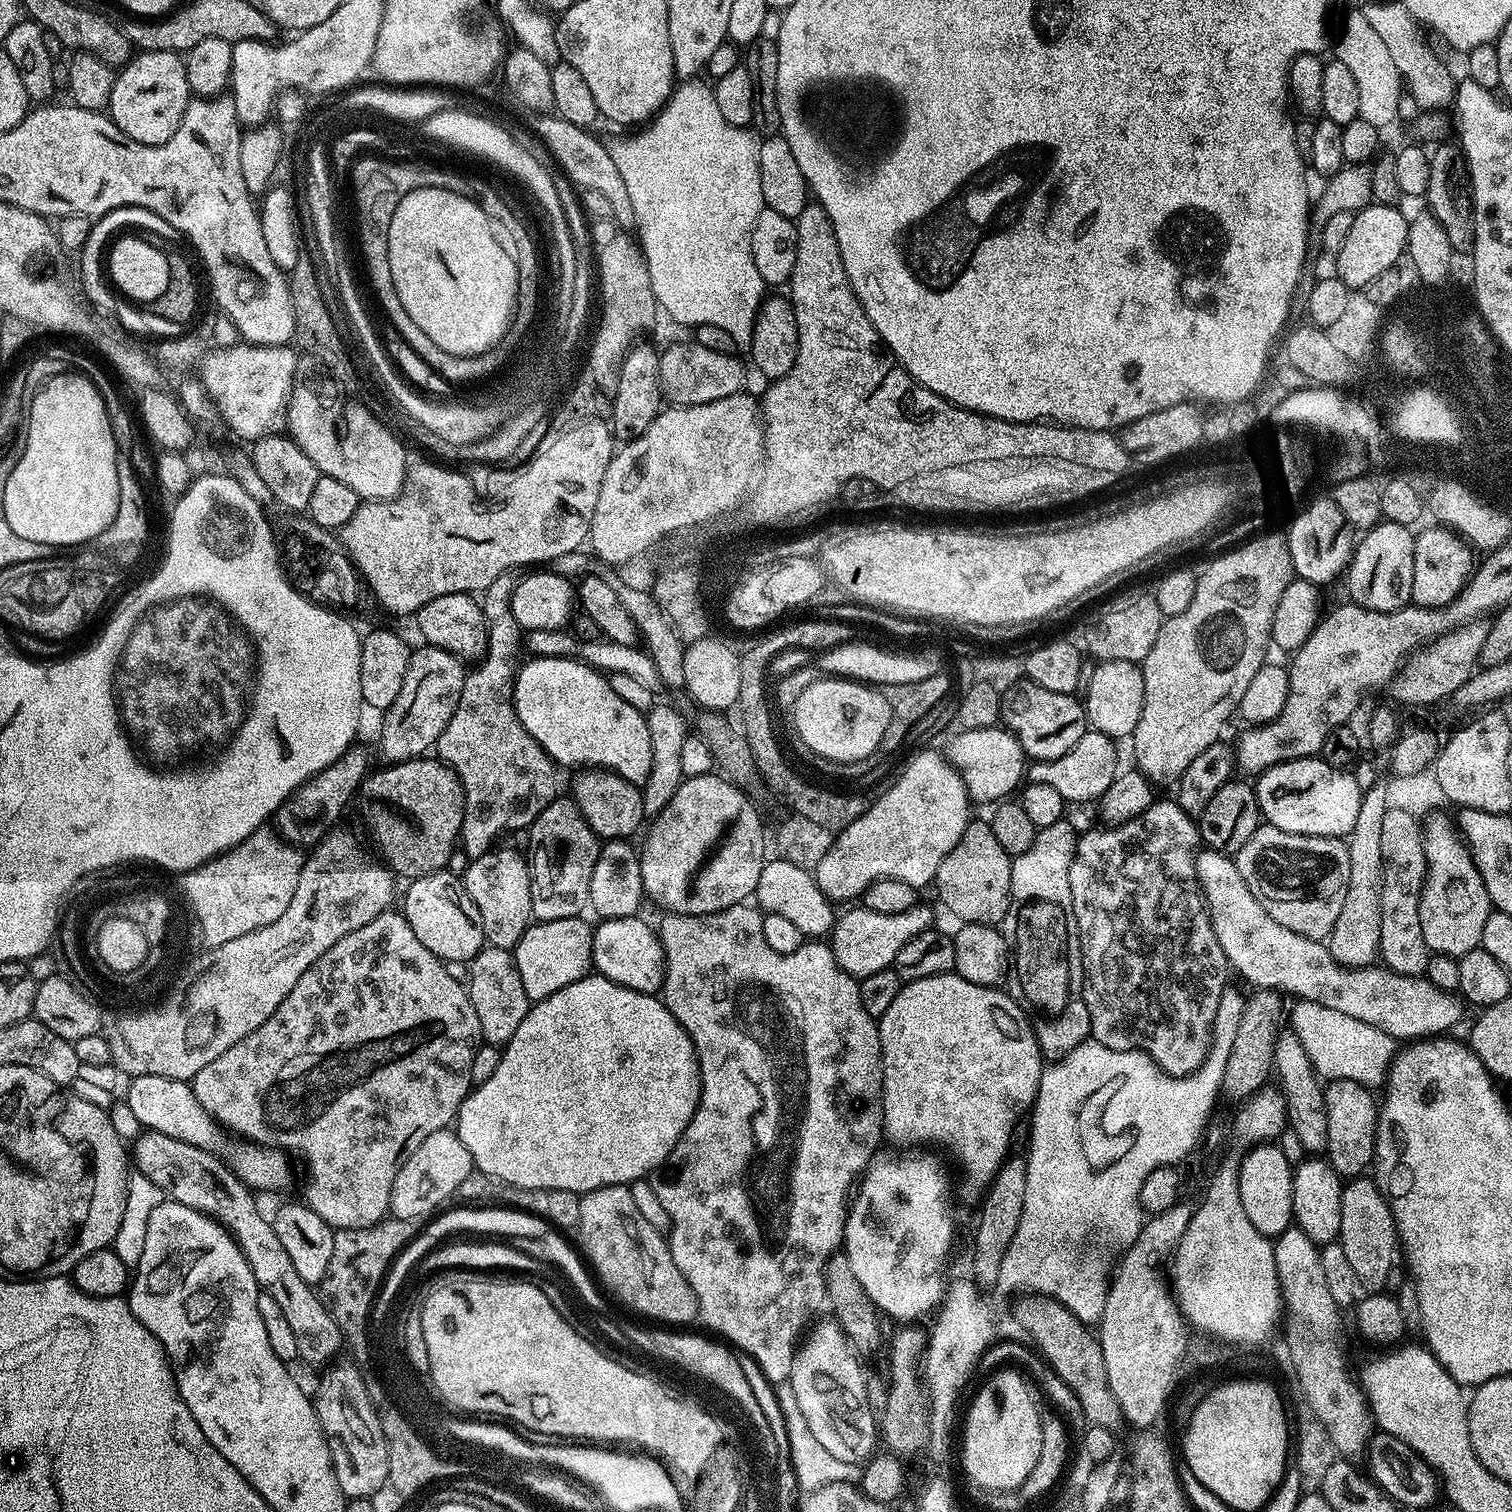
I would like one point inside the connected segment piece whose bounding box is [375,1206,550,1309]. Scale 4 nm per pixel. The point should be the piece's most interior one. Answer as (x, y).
(506, 1218)

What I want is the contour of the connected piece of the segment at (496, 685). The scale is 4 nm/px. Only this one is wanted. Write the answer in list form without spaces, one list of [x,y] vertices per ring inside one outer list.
[[[505,574],[494,578],[488,589],[482,593],[484,621],[488,631],[488,645],[484,655],[479,657],[476,669],[469,671],[464,678],[462,698],[446,722],[446,730],[436,739],[434,752],[443,763],[456,771],[456,777],[464,787],[464,817],[460,827],[459,843],[464,844],[468,858],[481,856],[497,843],[503,832],[512,832],[515,828],[527,829],[546,810],[551,800],[557,799],[557,765],[546,755],[544,748],[534,742],[534,738],[522,726],[516,713],[512,692],[516,689],[516,674],[522,663],[522,629],[512,613],[512,590],[514,580]]]

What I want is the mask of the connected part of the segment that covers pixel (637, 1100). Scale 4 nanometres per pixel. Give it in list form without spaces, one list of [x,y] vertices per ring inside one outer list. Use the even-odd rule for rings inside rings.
[[[589,974],[583,976],[578,982],[566,986],[554,994],[550,994],[546,999],[535,1001],[535,1003],[529,1007],[526,1018],[522,1018],[522,1026],[518,1026],[518,1030],[514,1030],[514,1038],[510,1038],[507,1044],[503,1045],[500,1053],[500,1061],[498,1062],[498,1070],[494,1070],[494,1074],[490,1074],[490,1078],[486,1078],[486,1082],[475,1085],[462,1102],[462,1106],[459,1112],[457,1112],[454,1121],[454,1131],[456,1135],[460,1137],[462,1146],[466,1146],[466,1150],[470,1150],[473,1165],[475,1165],[479,1171],[485,1172],[487,1175],[492,1175],[494,1178],[504,1180],[506,1183],[513,1184],[516,1187],[553,1188],[554,1190],[562,1190],[563,1192],[583,1194],[585,1192],[592,1192],[594,1189],[601,1188],[602,1186],[610,1186],[611,1184],[631,1185],[632,1181],[645,1179],[649,1174],[657,1171],[660,1165],[663,1164],[664,1159],[670,1154],[670,1150],[674,1150],[678,1138],[682,1138],[682,1134],[686,1130],[690,1118],[694,1118],[699,1101],[700,1067],[696,1061],[696,1051],[692,1045],[692,1039],[688,1037],[683,1026],[676,1021],[674,1014],[670,1014],[670,1010],[664,1005],[663,999],[657,998],[655,995],[647,992],[635,992],[632,988],[616,984],[612,980],[607,980],[602,975]]]

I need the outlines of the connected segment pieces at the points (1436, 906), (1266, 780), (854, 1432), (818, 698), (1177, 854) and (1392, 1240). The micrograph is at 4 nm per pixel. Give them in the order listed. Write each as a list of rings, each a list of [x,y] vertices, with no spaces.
[[[1432,814],[1423,821],[1424,849],[1428,859],[1428,877],[1420,892],[1420,921],[1422,938],[1426,938],[1429,953],[1459,958],[1481,947],[1482,929],[1486,918],[1494,911],[1488,897],[1486,882],[1478,874],[1468,845],[1464,843],[1457,825],[1442,814]]]
[[[1319,758],[1291,760],[1275,764],[1259,773],[1255,781],[1260,815],[1267,823],[1303,836],[1334,836],[1344,838],[1354,830],[1362,789],[1355,775],[1343,768],[1330,766]]]
[[[821,1319],[797,1347],[790,1383],[802,1409],[802,1418],[806,1418],[806,1426],[810,1426],[810,1434],[814,1434],[834,1458],[860,1466],[873,1455],[872,1447],[878,1444],[878,1416],[872,1411],[870,1398],[866,1398],[861,1357],[848,1343],[848,1335],[839,1323],[827,1319]]]
[[[821,678],[802,691],[790,707],[792,724],[800,740],[816,756],[824,760],[837,760],[840,766],[852,766],[864,762],[868,755],[879,749],[883,734],[891,722],[891,708],[880,693],[879,687],[869,686],[847,678]]]
[[[1171,799],[1153,802],[1142,814],[1129,820],[1113,823],[1108,828],[1092,828],[1076,842],[1076,853],[1070,866],[1070,898],[1074,902],[1074,918],[1080,935],[1080,953],[1084,963],[1084,1001],[1090,1014],[1091,1039],[1102,1046],[1119,1052],[1144,1052],[1167,1076],[1188,1076],[1204,1064],[1212,1049],[1213,1028],[1218,1014],[1218,1002],[1222,1002],[1224,989],[1229,987],[1230,965],[1218,938],[1212,929],[1212,917],[1200,890],[1196,874],[1197,849],[1201,847],[1197,821],[1188,816],[1179,804]]]
[[[1361,1174],[1344,1184],[1338,1242],[1346,1250],[1346,1258],[1354,1274],[1358,1274],[1361,1285],[1368,1290],[1383,1289],[1390,1266],[1398,1260],[1398,1233],[1388,1199],[1371,1175]]]

